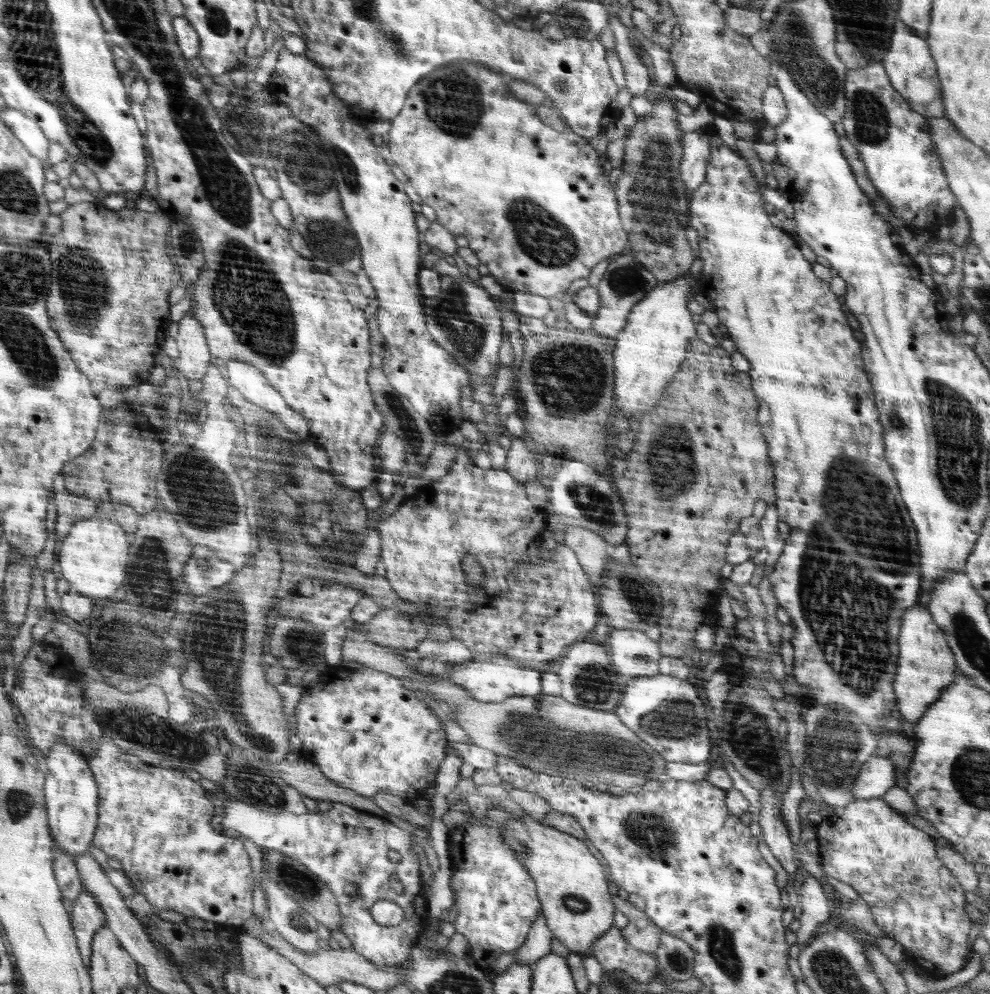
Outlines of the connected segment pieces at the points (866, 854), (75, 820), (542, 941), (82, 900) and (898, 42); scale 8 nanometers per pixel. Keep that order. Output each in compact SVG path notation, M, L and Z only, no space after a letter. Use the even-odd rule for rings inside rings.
M881 797L871 798L870 800L858 800L846 805L844 808L836 810L830 817L826 817L820 824L816 825L817 829L817 842L820 848L820 856L822 866L828 876L852 886L860 895L860 898L870 905L876 926L884 930L886 936L894 938L896 942L902 944L904 956L910 961L916 969L923 970L928 974L943 978L951 974L960 972L967 964L970 958L968 950L968 936L970 936L970 926L972 926L972 919L968 917L968 913L964 911L965 890L960 883L956 880L955 876L943 866L943 863L936 856L938 846L934 844L931 836L928 836L924 831L918 830L918 827L912 825L908 820L900 814L897 809L888 806Z
M59 738L52 745L50 752L45 757L48 769L47 791L48 818L51 825L51 837L54 844L69 854L73 860L90 849L92 836L95 836L96 818L99 818L99 810L96 810L96 783L95 776L88 768L88 757L75 747L68 746L66 738Z
M540 912L538 920L531 926L531 932L528 933L527 940L516 950L514 963L528 965L532 970L535 962L542 958L542 955L546 956L551 951L552 937L553 934L548 928L545 916Z
M84 886L73 901L74 931L78 939L79 950L82 952L83 962L90 966L92 941L99 928L107 926L107 914L96 897L93 897L92 893Z
M898 20L891 36L889 49L881 63L884 65L894 90L906 99L907 104L914 111L925 118L943 117L940 79L926 38L917 35L909 26Z

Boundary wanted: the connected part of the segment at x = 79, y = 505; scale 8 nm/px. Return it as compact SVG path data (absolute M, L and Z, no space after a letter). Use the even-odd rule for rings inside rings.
M56 490L53 500L55 500L58 516L55 522L55 536L58 544L69 533L73 524L97 514L96 510L101 509L98 502L65 491Z

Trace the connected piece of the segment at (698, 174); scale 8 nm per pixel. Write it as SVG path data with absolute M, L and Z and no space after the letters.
M699 130L684 136L686 154L680 166L680 179L689 191L694 192L706 177L706 165L711 155L710 142Z

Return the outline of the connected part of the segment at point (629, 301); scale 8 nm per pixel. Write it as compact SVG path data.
M630 252L618 254L609 262L603 278L597 286L600 304L593 318L591 329L604 338L616 338L627 326L628 317L635 305L638 305L660 281L640 263Z

